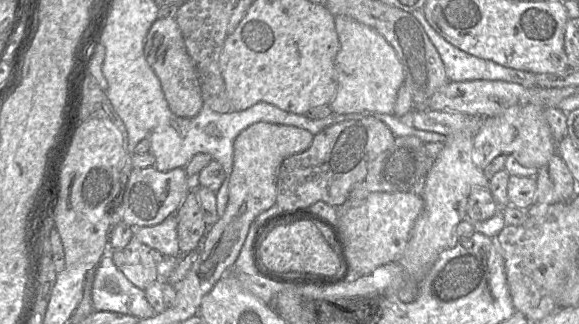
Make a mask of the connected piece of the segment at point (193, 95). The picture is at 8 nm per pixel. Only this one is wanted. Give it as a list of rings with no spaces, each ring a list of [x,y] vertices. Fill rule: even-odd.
[[[158,18],[152,24],[145,39],[144,56],[160,80],[170,110],[179,117],[196,116],[204,104],[199,75],[175,18]]]

